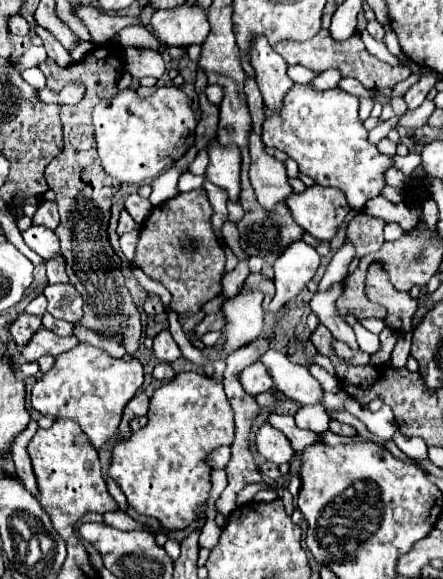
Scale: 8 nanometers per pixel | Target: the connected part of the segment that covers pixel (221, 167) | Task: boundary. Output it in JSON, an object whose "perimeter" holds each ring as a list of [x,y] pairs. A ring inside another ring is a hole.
{"perimeter":[[[217,141],[209,147],[209,165],[205,179],[223,187],[229,193],[231,201],[239,199],[239,171],[241,171],[241,153],[235,145],[221,147]]]}

